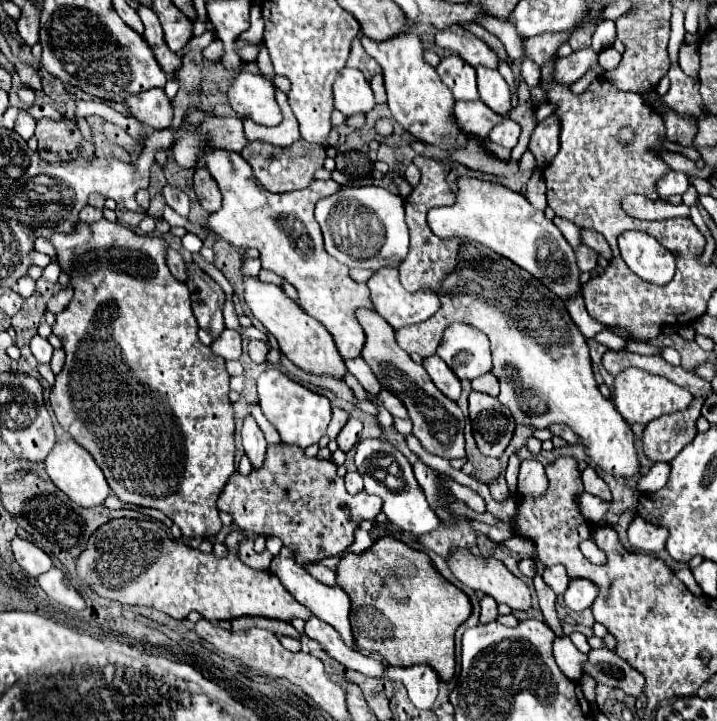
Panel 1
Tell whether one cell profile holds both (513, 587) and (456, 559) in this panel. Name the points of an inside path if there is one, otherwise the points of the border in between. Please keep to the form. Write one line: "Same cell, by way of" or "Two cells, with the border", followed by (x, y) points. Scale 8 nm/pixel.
Same cell, by way of (481, 573)

